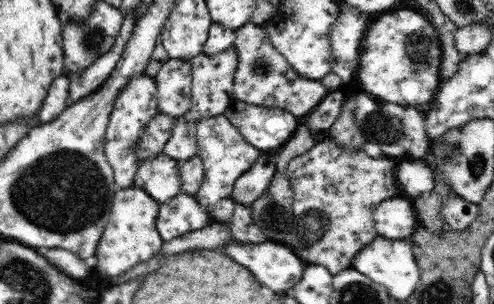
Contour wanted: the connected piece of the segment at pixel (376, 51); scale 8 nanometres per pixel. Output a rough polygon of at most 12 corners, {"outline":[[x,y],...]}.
{"outline":[[397,6],[370,22],[357,77],[379,102],[427,108],[436,27]]}

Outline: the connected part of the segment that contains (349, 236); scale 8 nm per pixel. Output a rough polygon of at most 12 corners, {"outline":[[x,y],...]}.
{"outline":[[332,138],[292,158],[285,244],[333,276],[379,236],[397,161]]}

